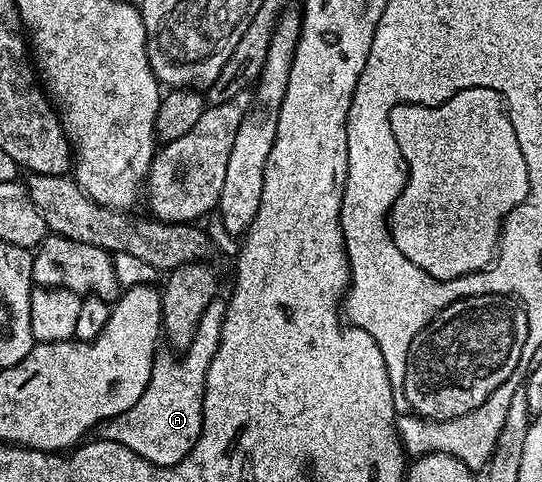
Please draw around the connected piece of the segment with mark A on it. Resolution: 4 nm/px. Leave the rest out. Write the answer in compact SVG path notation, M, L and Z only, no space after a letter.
M204 319L197 327L190 346L175 357L156 356L149 383L144 385L141 399L119 417L112 417L102 426L102 436L109 441L120 441L137 455L154 465L176 465L189 455L203 430L203 392L209 363L219 344L219 325Z

